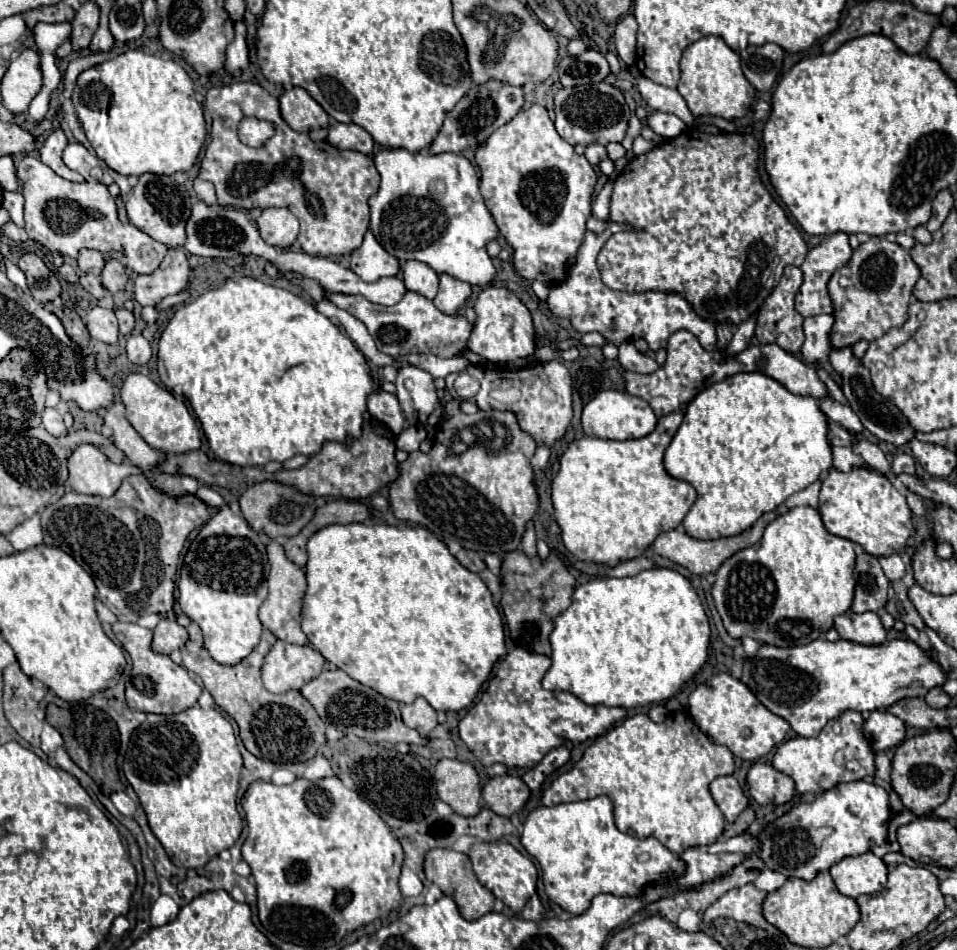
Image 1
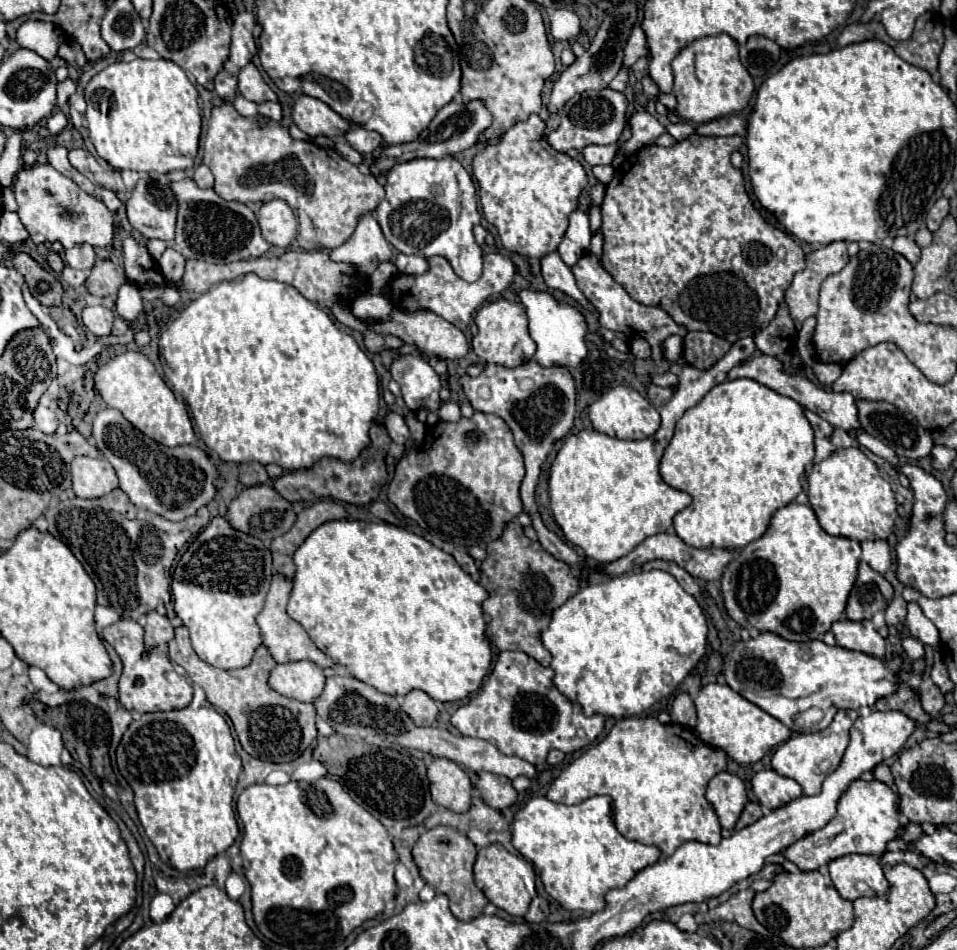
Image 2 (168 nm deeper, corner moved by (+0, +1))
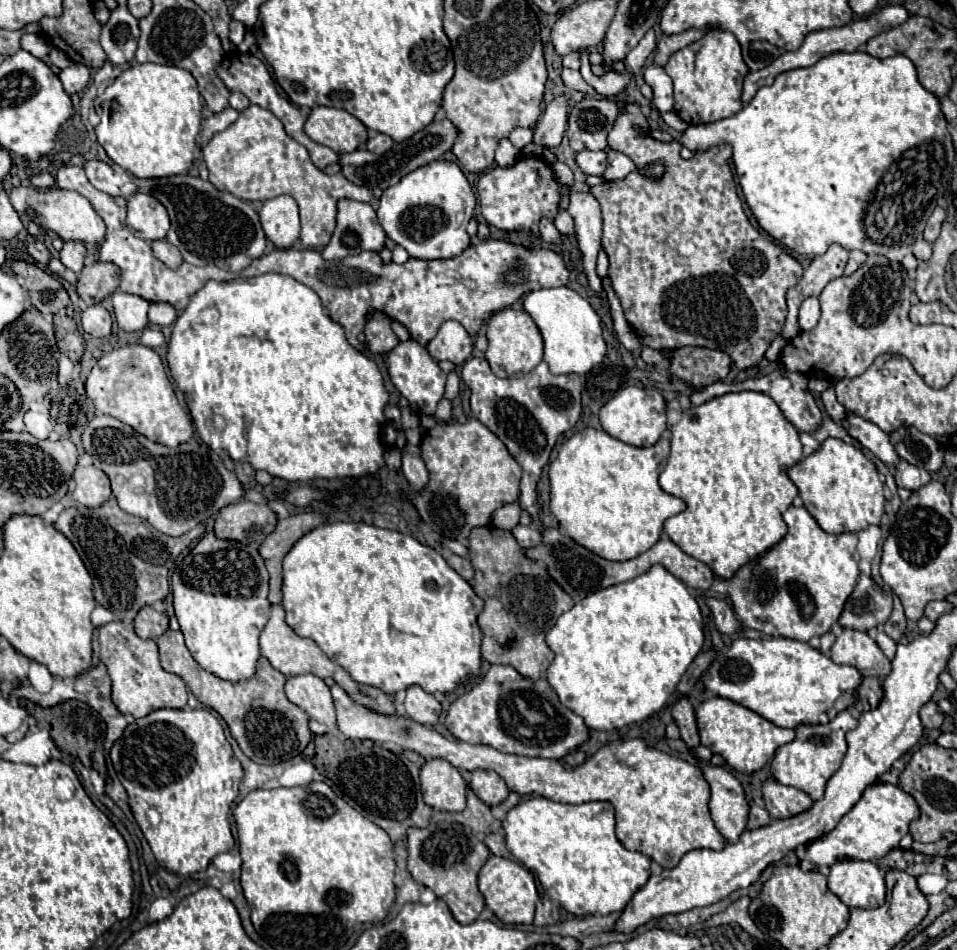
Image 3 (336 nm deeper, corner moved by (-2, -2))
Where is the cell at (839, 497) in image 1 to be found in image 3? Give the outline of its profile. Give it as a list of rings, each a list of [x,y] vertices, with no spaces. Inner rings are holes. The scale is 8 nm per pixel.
[[[827,438],[815,454],[803,458],[799,464],[789,468],[787,474],[799,488],[799,496],[803,498],[807,512],[825,532],[857,534],[863,528],[879,526],[879,520],[885,514],[887,500],[875,464],[865,458],[859,448],[845,444],[843,440]]]

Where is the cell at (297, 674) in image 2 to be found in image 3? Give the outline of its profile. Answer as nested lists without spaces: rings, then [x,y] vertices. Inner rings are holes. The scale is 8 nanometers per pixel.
[[[301,674],[287,678],[285,684],[287,698],[309,714],[309,718],[319,720],[327,726],[335,726],[335,710],[327,684],[315,674]]]

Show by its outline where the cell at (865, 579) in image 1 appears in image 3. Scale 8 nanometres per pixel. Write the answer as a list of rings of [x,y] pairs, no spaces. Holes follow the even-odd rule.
[[[861,574],[855,590],[851,592],[849,600],[845,602],[845,610],[839,618],[843,628],[855,630],[871,630],[883,624],[893,610],[893,596],[891,592],[883,592],[875,586],[871,576]]]

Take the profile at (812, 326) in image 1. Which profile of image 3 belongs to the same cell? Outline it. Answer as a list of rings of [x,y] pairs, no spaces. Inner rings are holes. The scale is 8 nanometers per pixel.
[[[807,298],[799,308],[799,326],[801,330],[811,330],[819,322],[819,300]]]

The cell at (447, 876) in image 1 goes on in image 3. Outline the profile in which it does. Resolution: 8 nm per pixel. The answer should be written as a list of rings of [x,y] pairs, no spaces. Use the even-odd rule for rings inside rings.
[[[441,822],[429,828],[411,828],[407,850],[407,868],[415,882],[421,882],[423,886],[431,888],[437,898],[445,900],[459,924],[475,922],[485,908],[483,894],[477,888],[477,874],[489,856],[487,846],[477,840],[475,834],[465,832],[461,824]]]

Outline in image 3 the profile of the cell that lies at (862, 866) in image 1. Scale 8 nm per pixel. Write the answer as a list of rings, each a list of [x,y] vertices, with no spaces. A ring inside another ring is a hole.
[[[863,860],[835,862],[829,874],[829,890],[849,908],[879,908],[887,894],[881,868]]]

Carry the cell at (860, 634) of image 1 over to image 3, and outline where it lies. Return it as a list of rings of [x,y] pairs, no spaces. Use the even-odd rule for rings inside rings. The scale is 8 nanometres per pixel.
[[[843,628],[831,648],[831,660],[837,664],[851,664],[859,670],[873,670],[879,678],[891,672],[891,660],[881,652],[877,642],[861,630]]]

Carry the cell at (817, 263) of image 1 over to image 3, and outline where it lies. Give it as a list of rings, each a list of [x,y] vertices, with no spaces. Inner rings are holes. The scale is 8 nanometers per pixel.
[[[831,244],[825,254],[813,258],[811,266],[803,272],[801,280],[787,292],[789,312],[787,312],[783,332],[781,332],[781,336],[785,340],[793,340],[801,332],[801,328],[797,324],[797,314],[799,314],[799,306],[803,304],[803,300],[809,298],[809,296],[819,296],[821,290],[833,278],[839,278],[843,274],[843,270],[845,270],[847,258],[849,258],[849,252],[843,246]]]

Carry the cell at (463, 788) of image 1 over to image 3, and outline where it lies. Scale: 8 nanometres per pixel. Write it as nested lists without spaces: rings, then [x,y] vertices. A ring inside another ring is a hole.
[[[429,760],[421,768],[421,792],[425,804],[435,810],[461,812],[465,808],[467,784],[447,760]]]

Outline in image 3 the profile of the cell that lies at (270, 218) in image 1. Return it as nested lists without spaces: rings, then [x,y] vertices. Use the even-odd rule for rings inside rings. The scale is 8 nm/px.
[[[277,196],[267,200],[259,212],[259,218],[265,236],[277,248],[289,248],[299,238],[299,210],[291,196]]]

